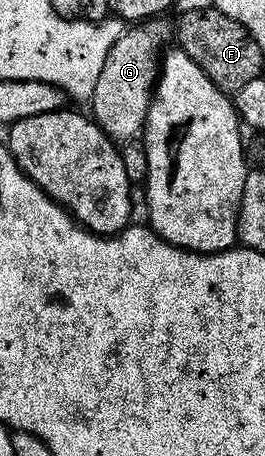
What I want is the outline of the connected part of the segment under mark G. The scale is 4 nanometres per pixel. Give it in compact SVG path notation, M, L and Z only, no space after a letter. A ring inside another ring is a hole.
M158 17L126 30L125 36L117 40L115 49L111 49L111 57L107 57L100 73L91 100L91 115L105 135L118 145L142 138L163 66L163 52L170 46L168 43L172 44L175 39L174 24L169 24L167 20L168 18Z

